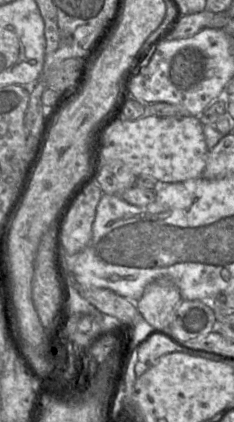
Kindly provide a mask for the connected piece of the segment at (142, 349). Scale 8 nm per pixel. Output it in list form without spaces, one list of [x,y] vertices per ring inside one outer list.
[[[155,334],[146,341],[143,341],[139,346],[137,346],[137,351],[138,361],[135,366],[137,378],[142,376],[150,367],[152,367],[160,357],[173,352],[181,352],[191,356],[209,359],[209,357],[198,352],[180,348],[168,338],[159,334]]]

